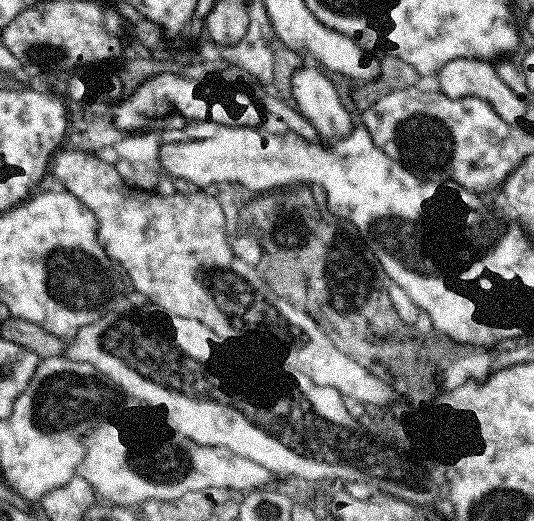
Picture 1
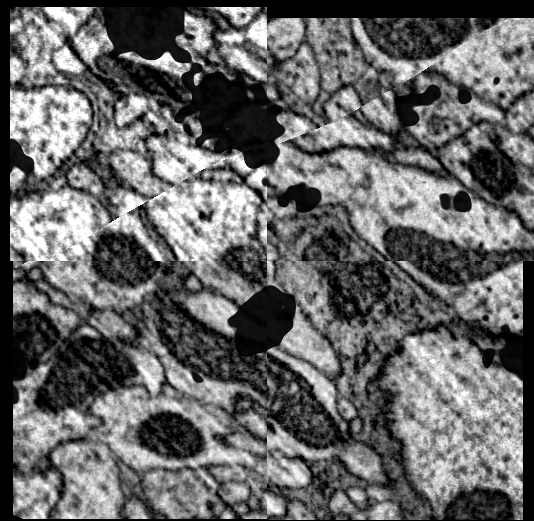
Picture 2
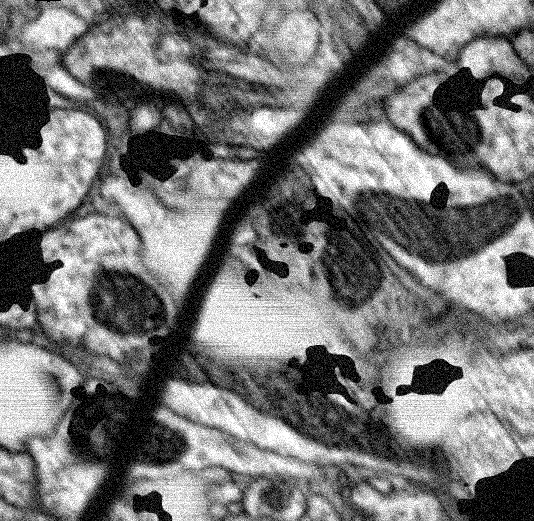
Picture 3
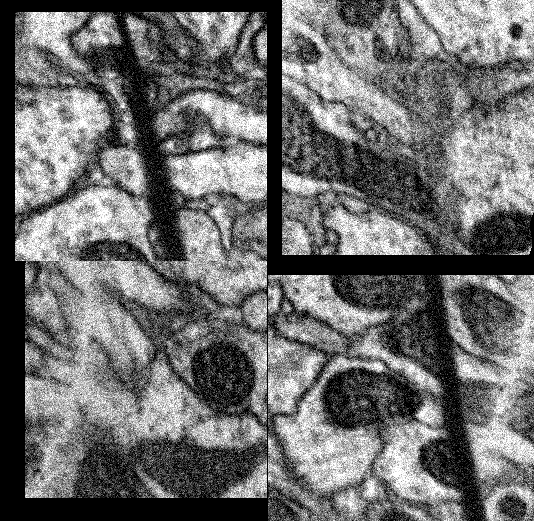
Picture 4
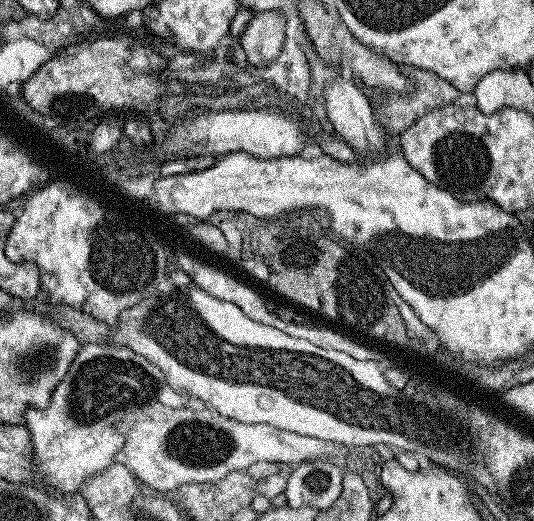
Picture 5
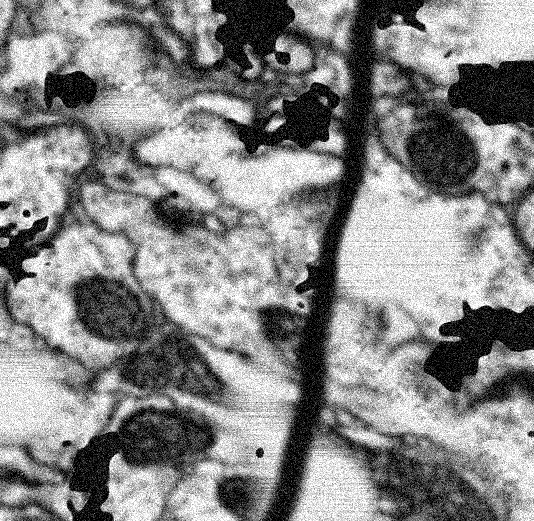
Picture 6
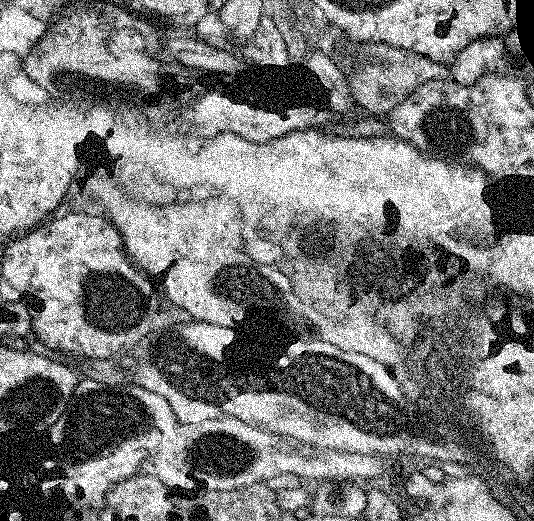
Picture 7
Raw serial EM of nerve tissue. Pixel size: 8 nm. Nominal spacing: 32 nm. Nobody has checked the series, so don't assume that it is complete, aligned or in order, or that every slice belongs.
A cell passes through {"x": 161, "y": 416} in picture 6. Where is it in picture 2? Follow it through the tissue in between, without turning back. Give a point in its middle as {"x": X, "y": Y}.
{"x": 47, "y": 408}

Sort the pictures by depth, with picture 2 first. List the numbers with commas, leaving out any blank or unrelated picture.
2, 7, 3, 5, 1, 4, 6

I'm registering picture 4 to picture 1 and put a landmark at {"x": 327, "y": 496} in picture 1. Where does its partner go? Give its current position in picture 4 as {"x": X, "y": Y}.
{"x": 323, "y": 212}

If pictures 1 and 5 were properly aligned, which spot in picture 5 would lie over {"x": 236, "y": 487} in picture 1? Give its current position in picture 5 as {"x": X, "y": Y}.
{"x": 284, "y": 460}

